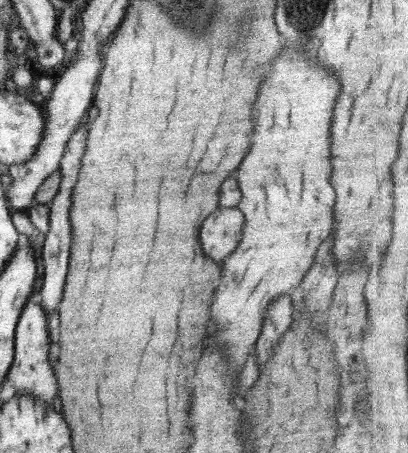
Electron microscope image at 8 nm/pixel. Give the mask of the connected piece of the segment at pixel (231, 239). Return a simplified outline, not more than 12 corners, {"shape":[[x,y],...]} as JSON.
{"shape":[[216,209],[202,225],[202,251],[224,261],[240,243],[244,214]]}

